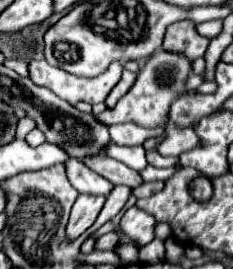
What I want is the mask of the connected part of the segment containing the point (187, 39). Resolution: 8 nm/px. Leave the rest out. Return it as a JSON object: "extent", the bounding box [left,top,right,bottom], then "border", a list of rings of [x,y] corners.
{"extent":[162,20,208,62],"border":[[[184,20],[184,22],[176,22],[168,26],[162,50],[182,54],[192,62],[206,52],[206,46],[208,46],[208,40],[196,34],[196,28],[192,22]]]}

